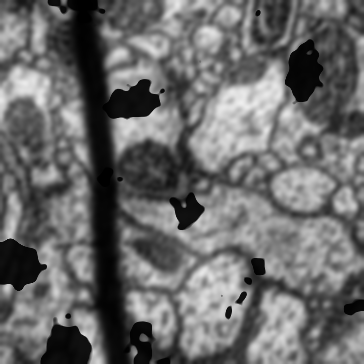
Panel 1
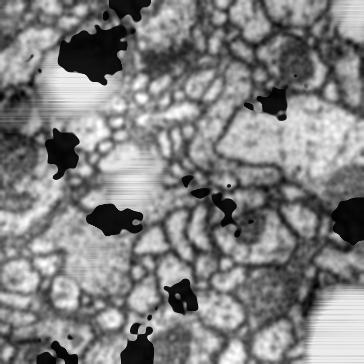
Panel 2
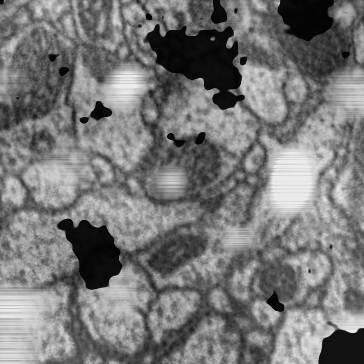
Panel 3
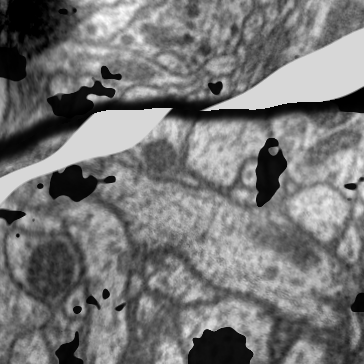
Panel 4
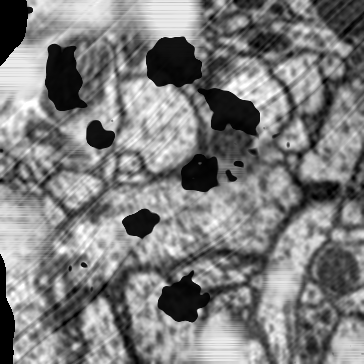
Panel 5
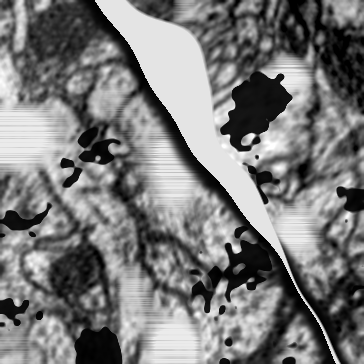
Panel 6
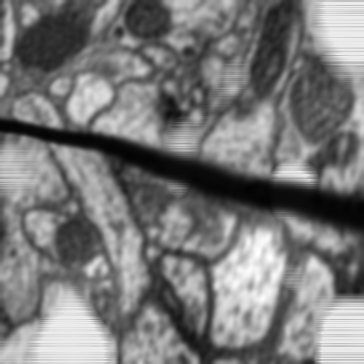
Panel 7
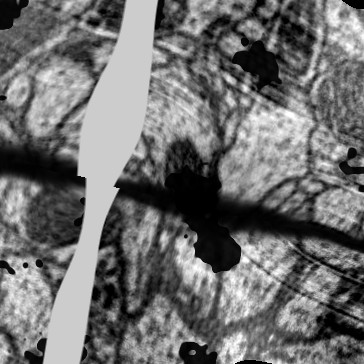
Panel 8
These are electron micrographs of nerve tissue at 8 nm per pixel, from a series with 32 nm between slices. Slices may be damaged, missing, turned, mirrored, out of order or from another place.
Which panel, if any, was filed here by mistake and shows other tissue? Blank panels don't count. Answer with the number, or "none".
2

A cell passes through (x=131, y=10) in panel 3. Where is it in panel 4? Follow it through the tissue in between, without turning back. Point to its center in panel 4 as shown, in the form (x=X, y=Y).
(x=223, y=64)

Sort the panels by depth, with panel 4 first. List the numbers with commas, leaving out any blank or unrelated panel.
4, 5, 6, 7, 8, 1, 3

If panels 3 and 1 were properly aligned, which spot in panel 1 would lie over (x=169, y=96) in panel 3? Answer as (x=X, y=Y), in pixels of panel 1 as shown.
(x=180, y=100)

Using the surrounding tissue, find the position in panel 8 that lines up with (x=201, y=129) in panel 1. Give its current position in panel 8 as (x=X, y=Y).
(x=235, y=155)

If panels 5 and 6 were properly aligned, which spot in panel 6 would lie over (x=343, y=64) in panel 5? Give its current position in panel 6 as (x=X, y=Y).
(x=66, y=82)

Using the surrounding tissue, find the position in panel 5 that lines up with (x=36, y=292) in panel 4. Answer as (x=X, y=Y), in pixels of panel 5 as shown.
(x=351, y=286)

